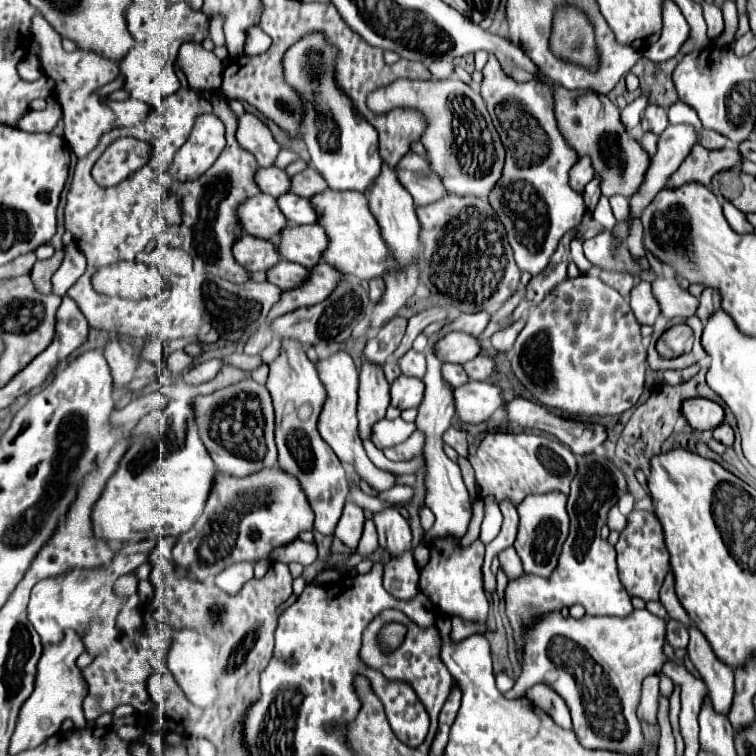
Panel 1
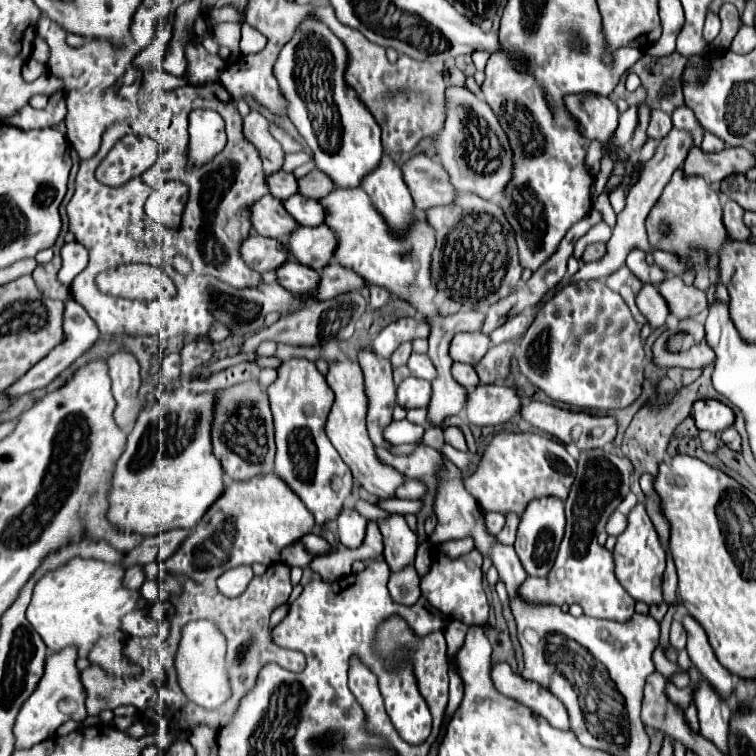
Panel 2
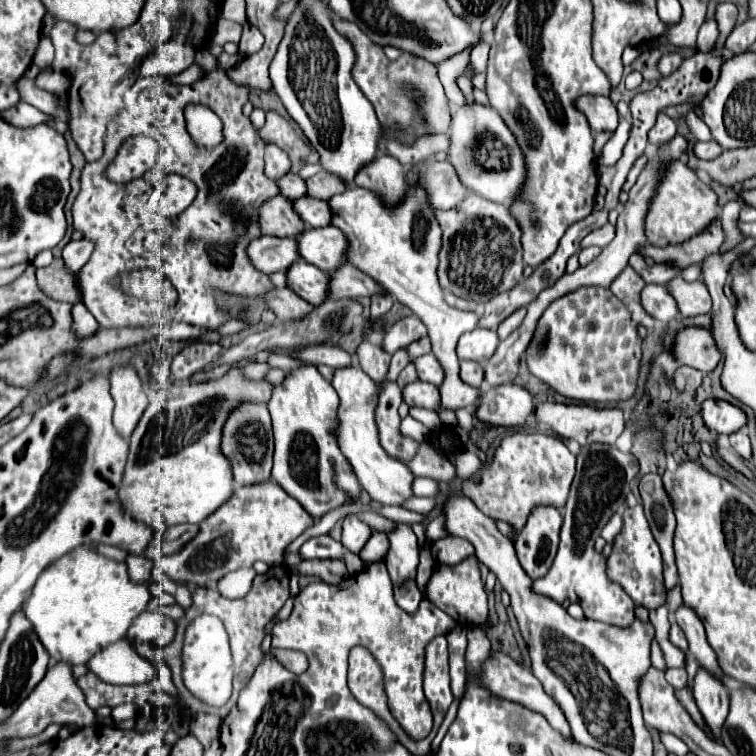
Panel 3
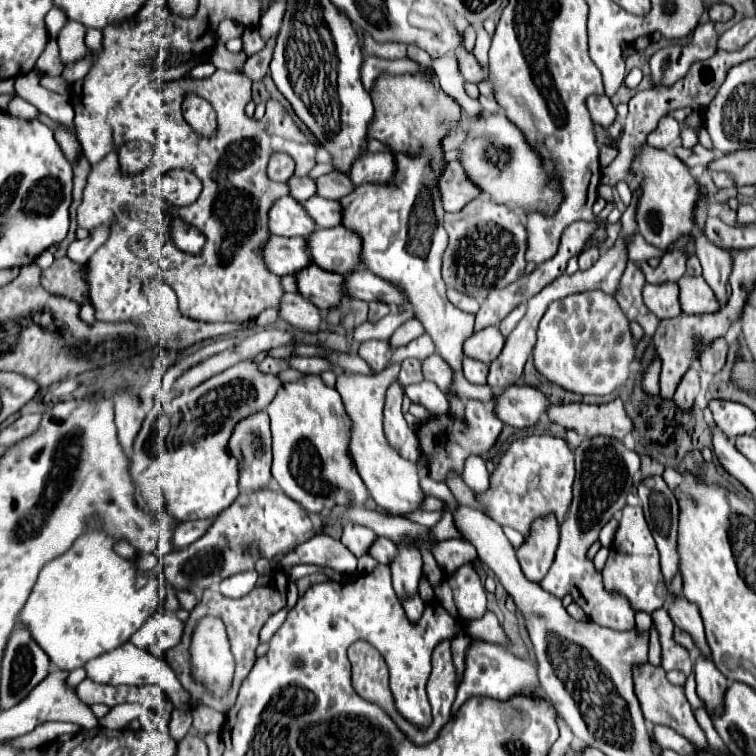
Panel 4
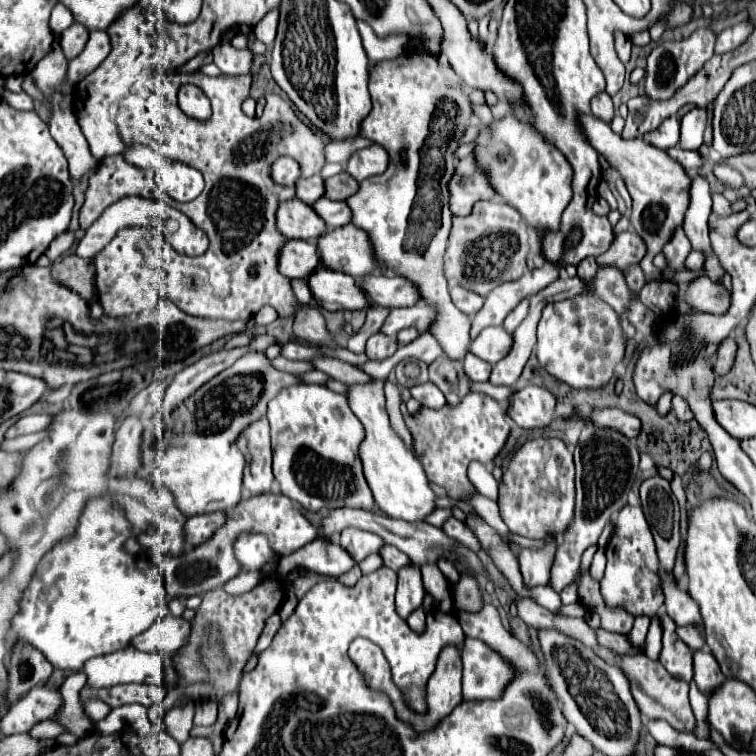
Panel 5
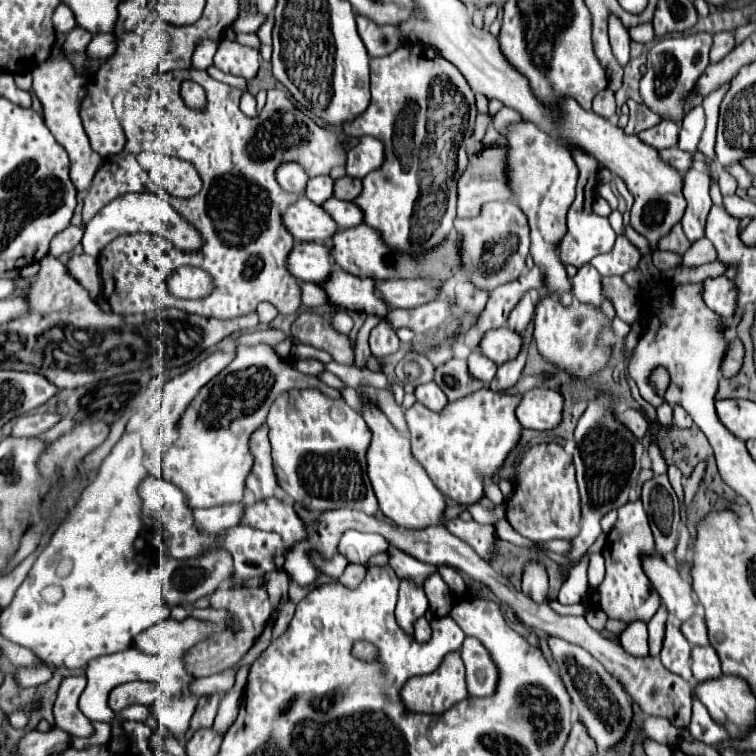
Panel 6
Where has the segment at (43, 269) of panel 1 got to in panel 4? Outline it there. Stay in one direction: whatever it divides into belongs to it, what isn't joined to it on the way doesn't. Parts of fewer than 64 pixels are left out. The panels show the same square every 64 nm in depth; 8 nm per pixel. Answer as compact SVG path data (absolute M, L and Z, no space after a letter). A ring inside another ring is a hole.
M68 256L56 258L54 264L42 272L42 284L52 294L78 300L80 304L88 302L88 282L84 280L84 264L70 262Z

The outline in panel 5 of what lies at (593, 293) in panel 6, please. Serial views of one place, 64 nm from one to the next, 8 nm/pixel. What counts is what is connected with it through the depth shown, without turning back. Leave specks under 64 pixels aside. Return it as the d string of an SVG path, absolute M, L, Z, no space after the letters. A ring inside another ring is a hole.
M586 258L578 264L578 276L580 280L584 280L584 284L592 284L592 276L596 276L596 262L594 258Z

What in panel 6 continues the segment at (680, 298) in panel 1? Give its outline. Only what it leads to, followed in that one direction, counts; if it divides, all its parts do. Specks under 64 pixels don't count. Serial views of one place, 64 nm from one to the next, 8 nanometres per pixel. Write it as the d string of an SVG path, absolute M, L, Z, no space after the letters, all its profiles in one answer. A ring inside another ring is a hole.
M726 276L704 280L704 302L710 310L732 320L736 312L736 284Z

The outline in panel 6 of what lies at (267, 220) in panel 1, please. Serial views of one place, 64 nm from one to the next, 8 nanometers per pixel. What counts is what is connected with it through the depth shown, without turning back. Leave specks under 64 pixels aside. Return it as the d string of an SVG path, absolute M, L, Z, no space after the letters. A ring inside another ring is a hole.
M300 198L296 204L292 204L284 216L282 216L286 228L298 242L328 242L328 236L332 232L338 232L336 222L328 212L324 212L322 206L312 204L308 198Z

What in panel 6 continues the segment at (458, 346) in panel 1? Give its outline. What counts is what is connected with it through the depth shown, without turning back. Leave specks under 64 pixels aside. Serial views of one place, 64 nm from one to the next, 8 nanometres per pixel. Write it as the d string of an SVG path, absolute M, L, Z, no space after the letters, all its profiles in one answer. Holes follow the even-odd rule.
M496 328L484 336L480 346L482 354L500 366L504 360L512 360L512 356L520 352L520 334L510 328Z

